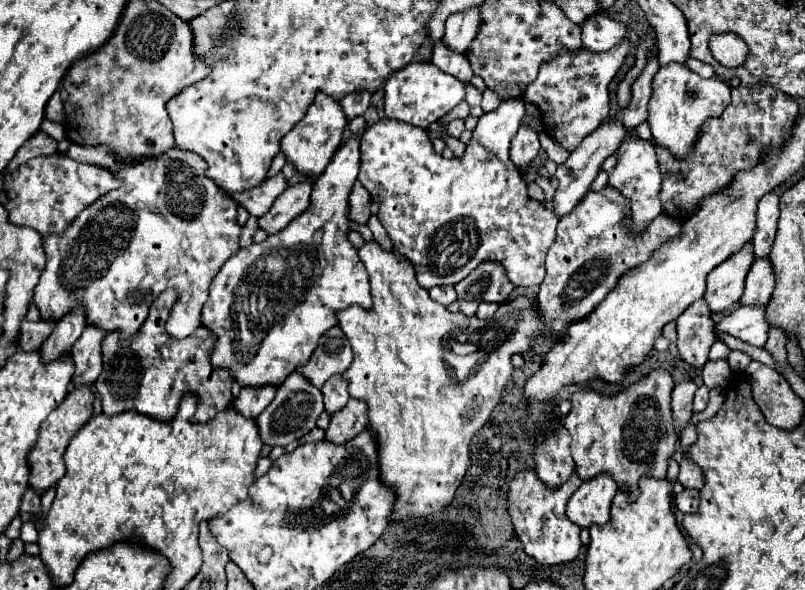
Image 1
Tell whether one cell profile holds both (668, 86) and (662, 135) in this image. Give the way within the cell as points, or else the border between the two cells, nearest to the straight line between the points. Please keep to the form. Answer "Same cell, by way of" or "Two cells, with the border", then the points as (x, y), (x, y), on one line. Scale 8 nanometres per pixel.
Same cell, by way of (662, 111)

